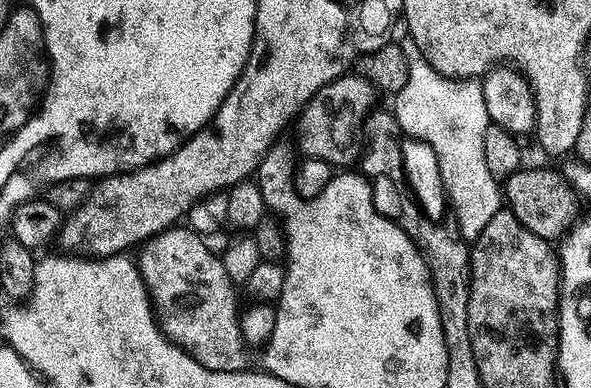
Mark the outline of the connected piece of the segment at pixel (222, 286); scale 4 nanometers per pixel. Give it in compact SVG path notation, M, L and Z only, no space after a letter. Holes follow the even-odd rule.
M177 225L152 236L138 251L140 277L152 300L160 331L199 363L200 351L192 351L192 327L184 327L184 319L235 319L232 327L240 327L237 288L228 279L221 256L204 243L207 242L191 227ZM176 311L184 311L184 319L176 319Z

